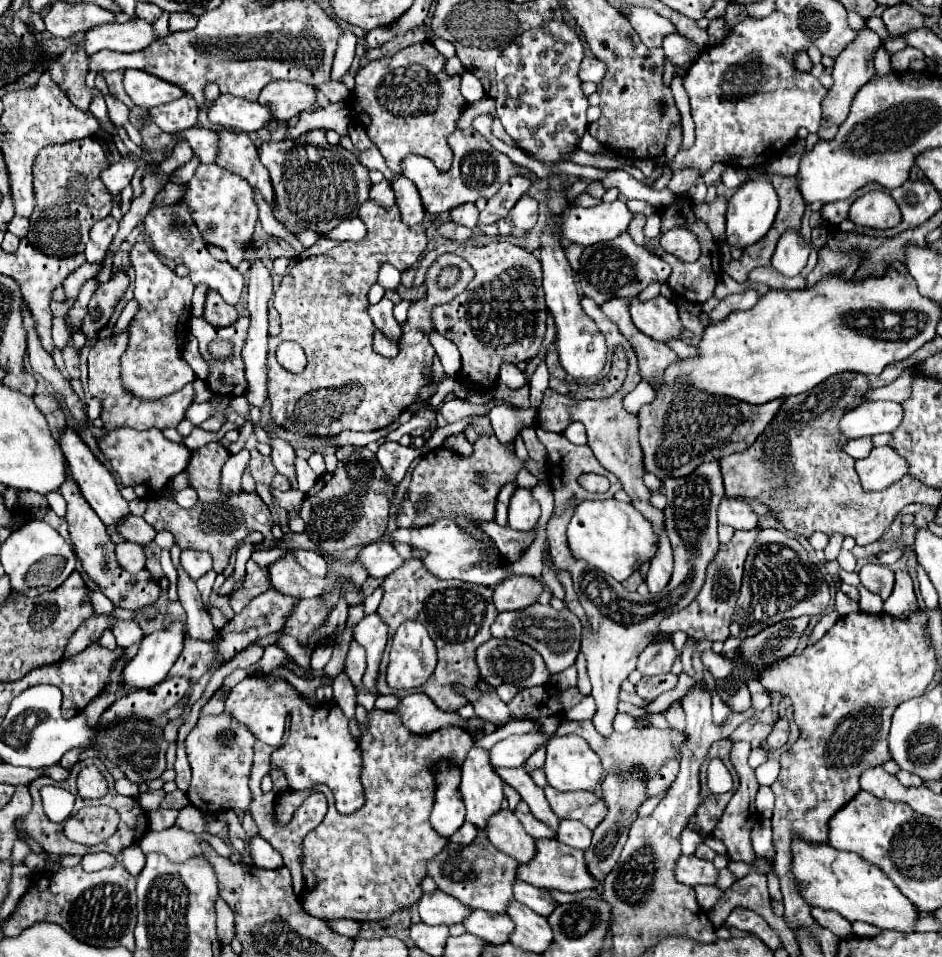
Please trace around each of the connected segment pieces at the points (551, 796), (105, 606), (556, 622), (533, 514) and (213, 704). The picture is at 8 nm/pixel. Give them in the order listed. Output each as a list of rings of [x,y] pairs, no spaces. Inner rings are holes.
[[[546,786],[544,794],[560,820],[580,820],[584,826],[594,830],[606,818],[608,808],[594,792],[558,792],[552,786]]]
[[[90,590],[88,596],[90,596],[90,602],[92,602],[96,614],[110,614],[110,612],[114,610],[114,604],[112,604],[102,592],[98,592],[98,590]]]
[[[536,602],[524,610],[500,612],[492,624],[492,634],[496,638],[516,638],[516,640],[532,646],[544,658],[548,670],[552,674],[556,674],[556,672],[562,672],[574,664],[576,654],[580,650],[582,622],[570,610],[554,610],[548,604],[542,606]]]
[[[518,486],[510,498],[508,506],[508,526],[514,530],[532,530],[540,518],[540,504],[532,498],[532,492],[528,488]]]
[[[218,690],[210,701],[202,708],[200,714],[221,714],[224,712],[224,702],[226,694],[223,690]]]

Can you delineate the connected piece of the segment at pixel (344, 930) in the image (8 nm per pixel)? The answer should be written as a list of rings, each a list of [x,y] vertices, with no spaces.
[[[326,920],[326,922],[328,922],[328,926],[332,926],[332,930],[336,930],[336,934],[342,934],[348,938],[354,938],[360,928],[360,924],[356,920]]]

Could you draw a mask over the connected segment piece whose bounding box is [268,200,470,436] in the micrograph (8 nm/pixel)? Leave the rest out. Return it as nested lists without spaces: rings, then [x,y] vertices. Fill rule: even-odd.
[[[372,200],[360,206],[360,220],[366,224],[366,238],[360,242],[342,242],[324,256],[298,260],[296,266],[292,266],[292,270],[284,276],[274,298],[274,308],[282,316],[282,334],[270,338],[268,394],[274,424],[290,432],[336,436],[342,430],[374,432],[396,422],[402,410],[414,402],[418,390],[424,386],[420,368],[432,366],[432,358],[436,354],[420,330],[432,328],[430,312],[436,304],[450,302],[468,286],[468,262],[454,254],[438,258],[438,262],[434,262],[428,270],[426,298],[410,306],[410,318],[402,326],[404,334],[398,358],[384,358],[376,354],[372,348],[374,322],[368,314],[368,290],[378,280],[382,264],[392,264],[404,272],[420,260],[420,254],[426,252],[426,228],[404,226],[396,204],[384,208]],[[446,266],[456,266],[460,270],[460,282],[450,288],[440,288],[438,274]],[[284,298],[296,298],[296,308],[292,308],[292,304],[290,308],[284,308],[284,304],[280,304]],[[282,340],[294,340],[302,346],[308,364],[300,374],[292,374],[278,364],[274,352]]]

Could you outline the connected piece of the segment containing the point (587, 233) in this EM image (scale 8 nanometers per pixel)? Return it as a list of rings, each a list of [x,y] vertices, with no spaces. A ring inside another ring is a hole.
[[[620,200],[602,202],[594,208],[568,206],[564,214],[556,218],[560,232],[570,242],[592,246],[598,242],[612,240],[628,230],[634,214]]]

